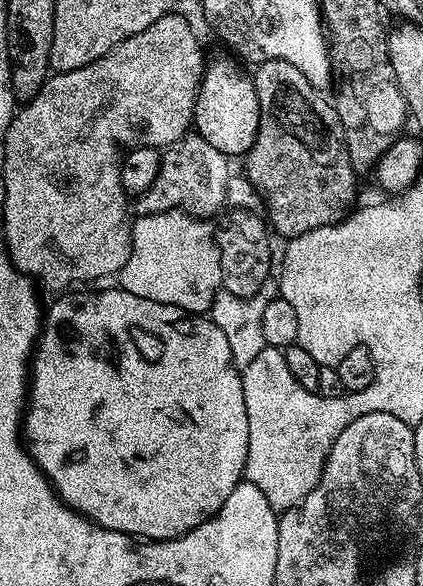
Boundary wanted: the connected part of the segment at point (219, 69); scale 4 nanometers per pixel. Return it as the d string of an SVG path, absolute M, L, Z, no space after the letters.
M217 56L206 63L193 109L193 128L226 157L239 158L249 150L257 135L259 100L252 77L239 68L240 63L234 57L227 56Z

